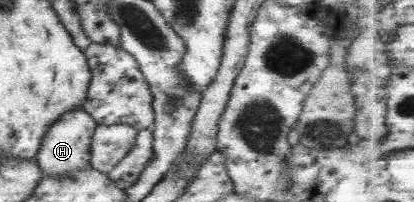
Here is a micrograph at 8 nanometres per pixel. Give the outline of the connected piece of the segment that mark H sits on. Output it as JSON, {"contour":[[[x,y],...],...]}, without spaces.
{"contour":[[[80,107],[61,115],[61,119],[57,119],[57,123],[53,123],[53,127],[49,127],[49,131],[45,132],[34,156],[42,175],[71,175],[90,167],[89,144],[95,126],[96,123],[90,118],[90,115]]]}

